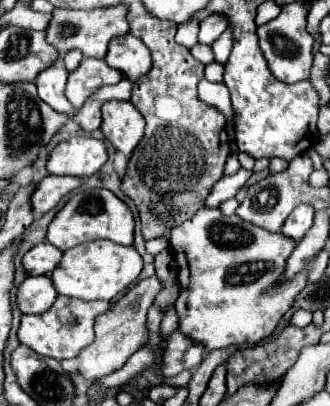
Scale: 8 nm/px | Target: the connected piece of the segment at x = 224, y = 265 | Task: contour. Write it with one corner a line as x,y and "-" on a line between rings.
200,208
194,218
184,222
184,226
172,230
170,246
178,262
178,282
180,282
180,296
174,304
180,316
178,328
186,336
202,342
206,346
206,352
230,344
246,344
246,342
252,344
264,340
268,334
274,332
280,318
290,310
294,296
308,282
310,264
304,270
300,270
296,278
280,282
280,278
284,278
286,260
296,248
296,242
292,242
288,236
280,232
270,232
260,226
252,226
250,222
244,222
238,216
224,216
218,208
214,210

